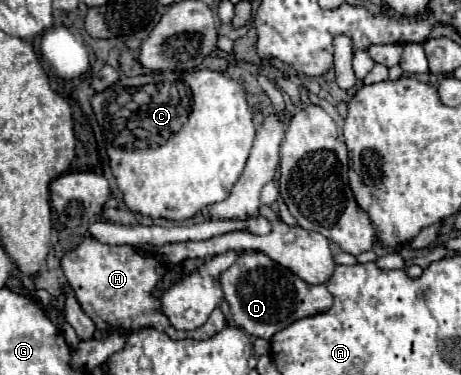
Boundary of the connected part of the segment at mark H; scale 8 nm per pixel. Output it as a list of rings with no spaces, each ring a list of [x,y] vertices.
[[[86,237],[74,251],[68,251],[62,257],[62,269],[82,311],[86,311],[86,315],[90,315],[90,319],[102,331],[116,331],[120,335],[128,335],[144,327],[154,327],[158,331],[166,331],[170,339],[208,339],[222,331],[226,325],[222,309],[214,309],[214,313],[202,327],[194,331],[174,329],[160,309],[160,299],[156,299],[156,295],[152,293],[154,287],[164,279],[166,267],[158,263],[158,259],[146,255],[136,247],[110,247],[96,241],[94,237]]]

